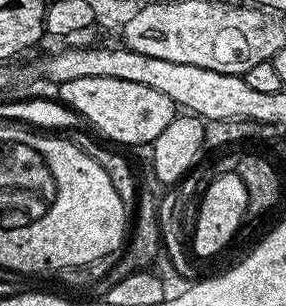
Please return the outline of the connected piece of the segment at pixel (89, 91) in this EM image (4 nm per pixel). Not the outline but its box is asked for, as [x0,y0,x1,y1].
[56,79,176,146]

